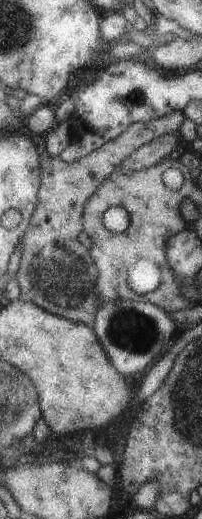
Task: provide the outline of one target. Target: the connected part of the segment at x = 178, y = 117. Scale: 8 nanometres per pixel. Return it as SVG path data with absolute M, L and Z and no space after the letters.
M177 111L160 119L141 121L78 161L70 163L52 156L42 162L40 199L31 228L22 239L22 260L16 270L21 286L19 299L37 303L53 314L91 324L95 328L95 316L101 308L100 270L92 250L83 246L79 238L86 230L84 214L89 199L130 156L166 135L177 135L186 119L183 111Z

